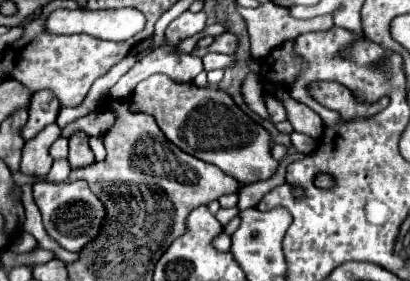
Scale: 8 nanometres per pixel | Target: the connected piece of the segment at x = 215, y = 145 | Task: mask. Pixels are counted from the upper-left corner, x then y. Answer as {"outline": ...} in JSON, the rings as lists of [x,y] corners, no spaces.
{"outline":[[[150,76],[136,86],[130,108],[132,112],[154,116],[156,124],[172,144],[204,162],[216,164],[242,186],[268,180],[278,170],[278,160],[270,154],[270,134],[218,88],[198,88],[194,82],[174,82],[168,76]]]}

